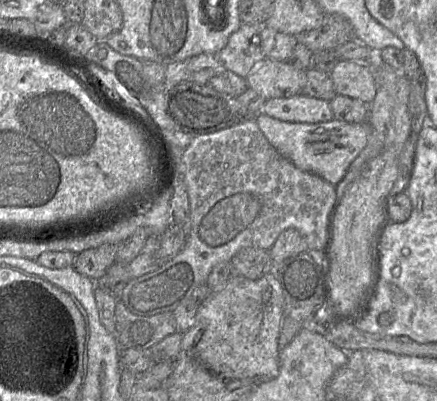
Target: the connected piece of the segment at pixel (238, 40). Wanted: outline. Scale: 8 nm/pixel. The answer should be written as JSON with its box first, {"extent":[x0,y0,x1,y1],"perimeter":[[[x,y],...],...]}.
{"extent":[218,23,265,78],"perimeter":[[[241,23],[218,53],[222,67],[245,78],[265,58],[261,49],[259,28]]]}

